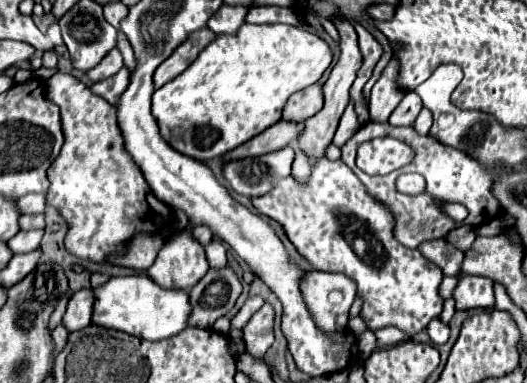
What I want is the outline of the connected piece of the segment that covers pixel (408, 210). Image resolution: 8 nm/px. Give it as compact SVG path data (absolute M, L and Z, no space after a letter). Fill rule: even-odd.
M369 121L367 125L359 127L359 131L343 145L341 151L343 151L341 159L353 169L353 173L361 179L361 183L365 183L367 191L371 195L375 195L375 199L379 199L381 203L389 205L389 209L393 211L393 215L397 219L395 237L397 237L397 241L401 245L405 245L409 249L417 249L425 241L445 239L449 231L459 227L459 223L455 223L451 217L447 217L441 211L443 203L461 203L461 205L465 205L469 209L469 215L463 221L463 225L471 225L471 227L479 227L479 225L487 223L489 219L493 219L497 215L497 209L501 207L499 201L495 199L493 191L491 191L495 175L491 175L489 169L485 171L485 167L477 159L471 159L465 151L457 151L457 149L453 149L449 145L443 145L437 139L433 139L431 135L419 135L413 127L393 127L389 123ZM375 137L395 137L395 139L407 143L409 147L413 147L415 159L413 159L411 165L407 165L402 171L403 173L419 173L425 179L425 191L421 195L405 195L405 193L399 193L395 189L395 182L400 176L400 169L387 176L369 177L355 165L357 147L361 143L365 143L367 139L375 139Z

